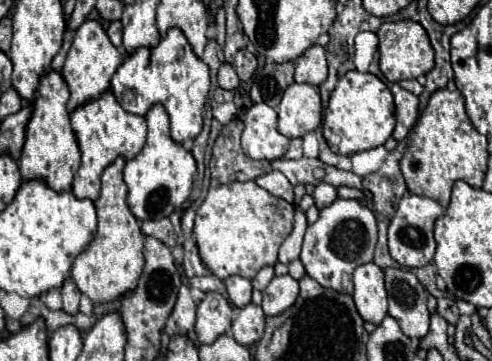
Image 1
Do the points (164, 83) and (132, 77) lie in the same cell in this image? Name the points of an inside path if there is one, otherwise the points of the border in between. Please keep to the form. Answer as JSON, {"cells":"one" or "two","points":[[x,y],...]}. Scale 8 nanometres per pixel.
{"cells":"one","points":[[141,83]]}

